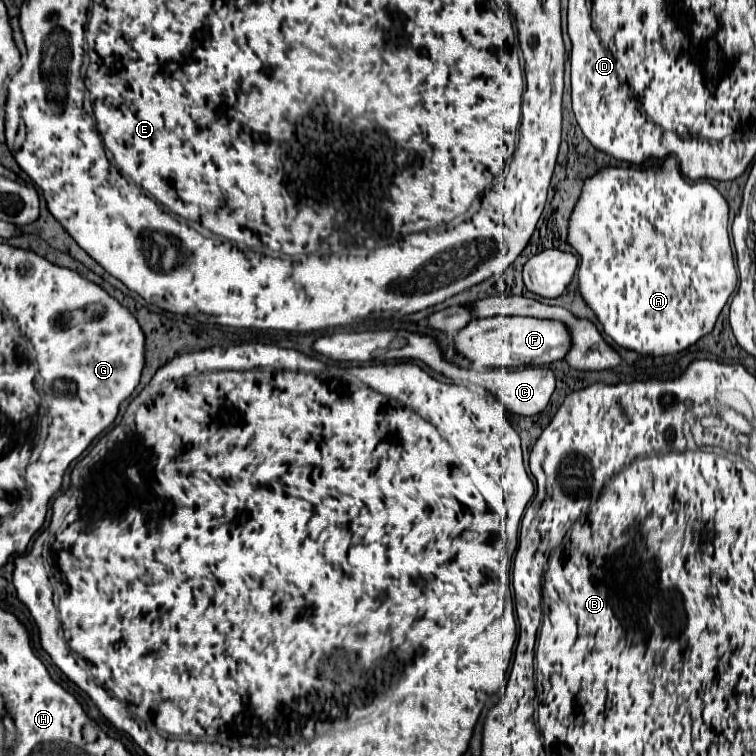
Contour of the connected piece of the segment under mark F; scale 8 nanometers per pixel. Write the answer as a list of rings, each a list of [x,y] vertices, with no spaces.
[[[492,316],[470,322],[454,336],[454,346],[464,354],[474,366],[546,366],[556,360],[562,360],[570,348],[572,338],[566,324],[560,320],[542,320],[528,316]]]

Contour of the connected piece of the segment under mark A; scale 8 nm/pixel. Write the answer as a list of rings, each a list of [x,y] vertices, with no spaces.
[[[668,158],[662,164],[662,170],[636,170],[636,168],[604,168],[596,176],[588,178],[584,182],[582,196],[572,212],[570,228],[568,228],[568,242],[580,256],[578,266],[578,278],[580,278],[580,294],[588,302],[588,306],[596,312],[598,320],[604,326],[604,332],[618,344],[630,350],[636,350],[638,354],[650,354],[650,356],[666,356],[676,354],[694,342],[698,342],[702,336],[712,332],[718,314],[722,312],[726,300],[734,292],[736,286],[736,266],[734,256],[728,240],[728,204],[722,198],[722,194],[710,184],[710,182],[692,182],[688,184],[686,178],[682,178],[680,168],[676,166],[674,158]]]

